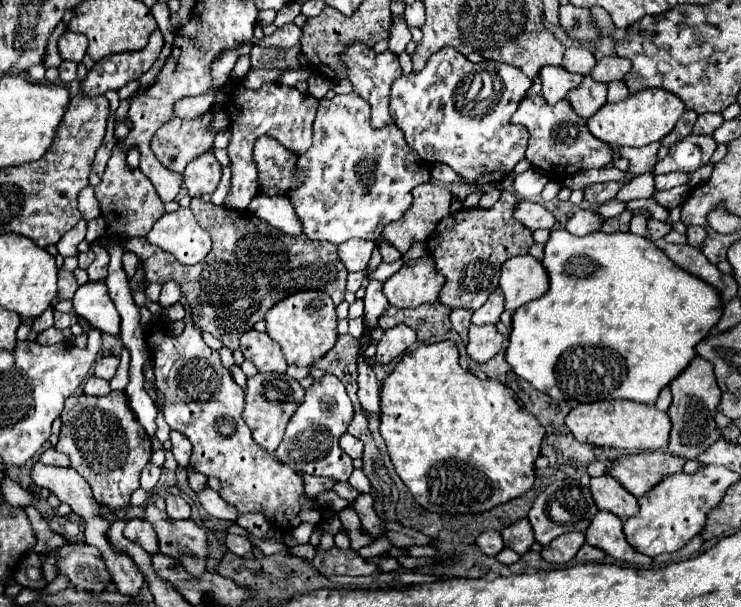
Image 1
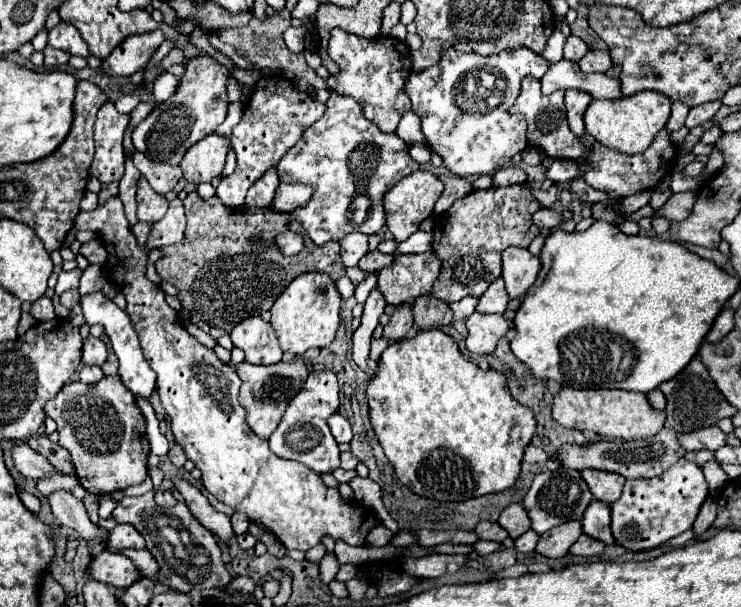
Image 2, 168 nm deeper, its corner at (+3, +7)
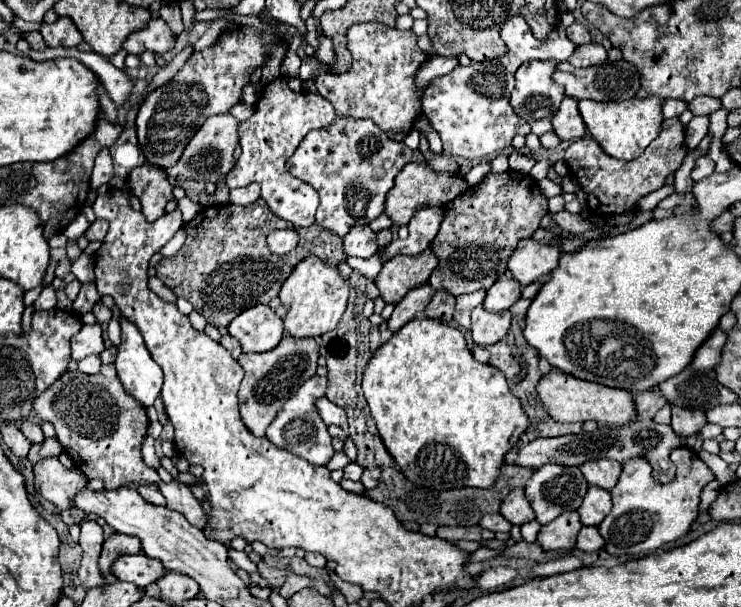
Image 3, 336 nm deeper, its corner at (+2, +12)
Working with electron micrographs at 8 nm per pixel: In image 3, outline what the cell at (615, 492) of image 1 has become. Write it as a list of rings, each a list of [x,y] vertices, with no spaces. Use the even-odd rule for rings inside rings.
[[[592,460],[592,462],[584,462],[580,470],[590,486],[612,490],[622,474],[622,464],[612,460]]]

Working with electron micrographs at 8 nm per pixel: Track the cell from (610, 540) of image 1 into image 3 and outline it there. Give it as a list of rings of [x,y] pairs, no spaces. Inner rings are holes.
[[[590,486],[582,506],[578,508],[578,514],[580,514],[584,526],[598,526],[602,522],[602,518],[608,516],[610,508],[612,508],[610,492],[602,490],[598,486]]]

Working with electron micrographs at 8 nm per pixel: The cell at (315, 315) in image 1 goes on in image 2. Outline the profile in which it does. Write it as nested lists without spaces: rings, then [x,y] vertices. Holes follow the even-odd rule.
[[[305,273],[297,277],[277,297],[271,309],[271,325],[277,333],[283,351],[303,355],[311,347],[327,347],[335,339],[341,323],[341,295],[335,283],[325,273]]]

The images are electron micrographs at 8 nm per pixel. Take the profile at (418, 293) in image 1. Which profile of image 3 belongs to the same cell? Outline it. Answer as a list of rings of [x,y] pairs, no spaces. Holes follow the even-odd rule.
[[[430,248],[418,256],[396,256],[384,262],[374,282],[384,302],[398,304],[412,288],[426,284],[436,266],[438,258]]]

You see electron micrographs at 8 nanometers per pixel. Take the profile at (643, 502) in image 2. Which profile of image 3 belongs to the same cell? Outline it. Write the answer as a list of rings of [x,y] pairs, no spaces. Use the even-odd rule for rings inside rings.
[[[676,448],[670,458],[676,464],[676,476],[672,484],[658,484],[652,478],[652,468],[644,458],[628,460],[624,464],[620,480],[610,492],[614,502],[612,512],[598,526],[608,554],[642,554],[660,548],[662,544],[672,542],[690,530],[690,524],[698,516],[700,492],[704,484],[714,480],[714,474],[690,448]]]

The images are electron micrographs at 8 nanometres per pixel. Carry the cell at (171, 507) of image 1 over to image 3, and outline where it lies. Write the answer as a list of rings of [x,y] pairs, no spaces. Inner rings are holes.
[[[144,484],[144,486],[138,486],[138,492],[142,498],[146,498],[148,502],[152,504],[166,504],[166,498],[164,494],[160,492],[160,488],[156,484]]]

